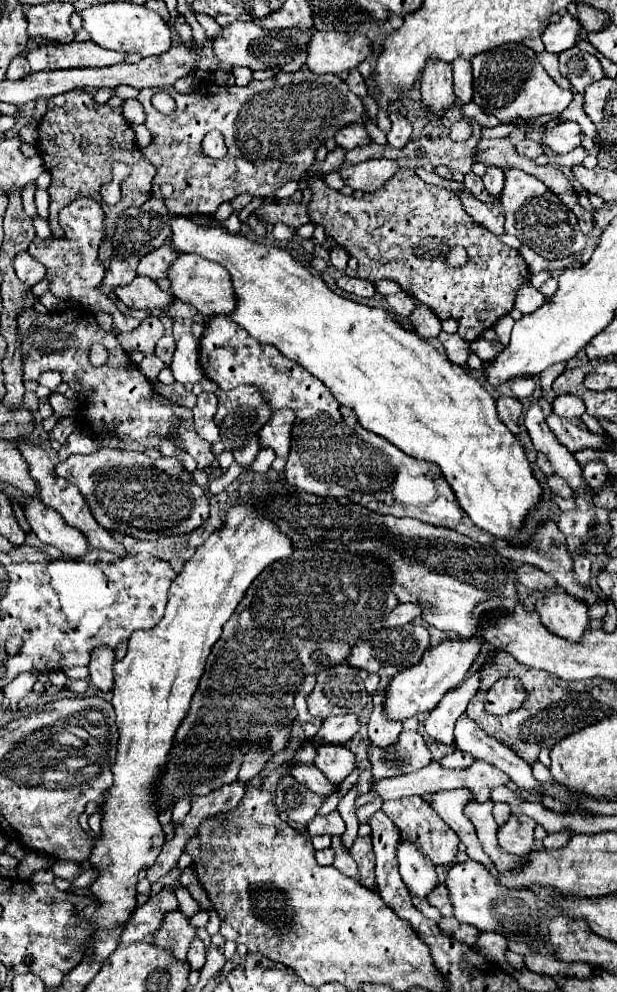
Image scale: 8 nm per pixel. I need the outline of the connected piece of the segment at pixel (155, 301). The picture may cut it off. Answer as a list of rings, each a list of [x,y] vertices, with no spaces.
[[[137,275],[127,287],[117,287],[115,295],[129,309],[153,311],[153,309],[165,309],[173,303],[171,293],[161,291],[153,279],[147,279],[143,275]]]

